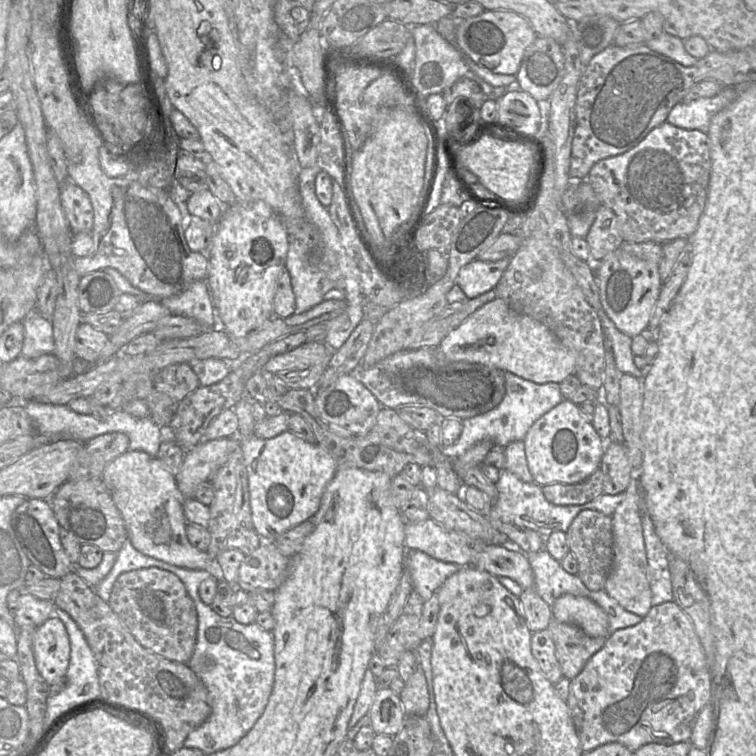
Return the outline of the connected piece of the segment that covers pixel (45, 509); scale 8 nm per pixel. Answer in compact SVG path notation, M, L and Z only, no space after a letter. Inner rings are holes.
M25 499L12 514L11 527L31 563L42 570L46 576L61 579L75 569L62 545L61 526L49 500Z

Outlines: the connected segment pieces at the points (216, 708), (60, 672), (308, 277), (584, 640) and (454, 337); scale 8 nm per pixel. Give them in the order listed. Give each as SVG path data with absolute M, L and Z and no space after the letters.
M200 595L195 604L198 619L197 639L193 655L187 665L198 676L209 694L212 712L198 728L191 731L184 741L186 748L198 748L205 755L228 749L236 745L262 716L275 680L274 639L272 632L264 630L256 622L241 624L234 617L222 617L205 604Z
M54 614L39 625L33 634L36 668L52 685L66 675L70 661L70 640L64 623Z
M317 164L312 167L300 168L299 192L305 215L313 225L313 230L311 240L290 239L286 268L290 274L296 300L294 314L306 312L327 300L346 302L345 312L326 322L325 343L332 351L336 351L364 319L365 297L361 292L357 265L342 246L338 230L330 217L328 208L324 207L316 196L315 180L320 171Z
M551 619L547 630L551 633L556 657L565 678L574 679L588 660L605 644L605 637L591 637L579 627Z
M500 298L472 313L443 338L438 349L450 361L490 366L537 384L561 383L575 373L574 356L549 327L529 315L513 310Z

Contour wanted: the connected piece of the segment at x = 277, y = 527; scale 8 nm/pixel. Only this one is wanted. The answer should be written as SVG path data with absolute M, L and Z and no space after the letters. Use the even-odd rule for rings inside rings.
M245 395L234 406L234 411L239 422L237 435L239 435L240 446L243 451L244 463L248 474L253 525L263 540L273 541L274 538L308 520L318 511L324 489L335 475L338 464L323 447L317 443L312 444L305 441L291 430L284 431L269 439L256 437L253 433L256 423L253 416L253 404L253 400Z

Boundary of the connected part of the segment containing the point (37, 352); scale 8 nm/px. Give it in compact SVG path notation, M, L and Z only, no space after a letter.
M34 311L22 322L24 325L24 341L21 356L34 359L54 353L55 341L51 320L43 318Z

